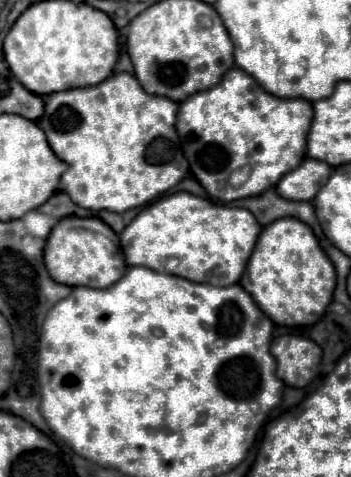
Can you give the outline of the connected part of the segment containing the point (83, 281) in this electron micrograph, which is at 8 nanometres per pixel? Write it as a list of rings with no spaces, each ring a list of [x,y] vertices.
[[[61,218],[45,242],[43,260],[49,276],[53,276],[55,282],[67,286],[107,288],[127,272],[119,236],[99,218]]]

